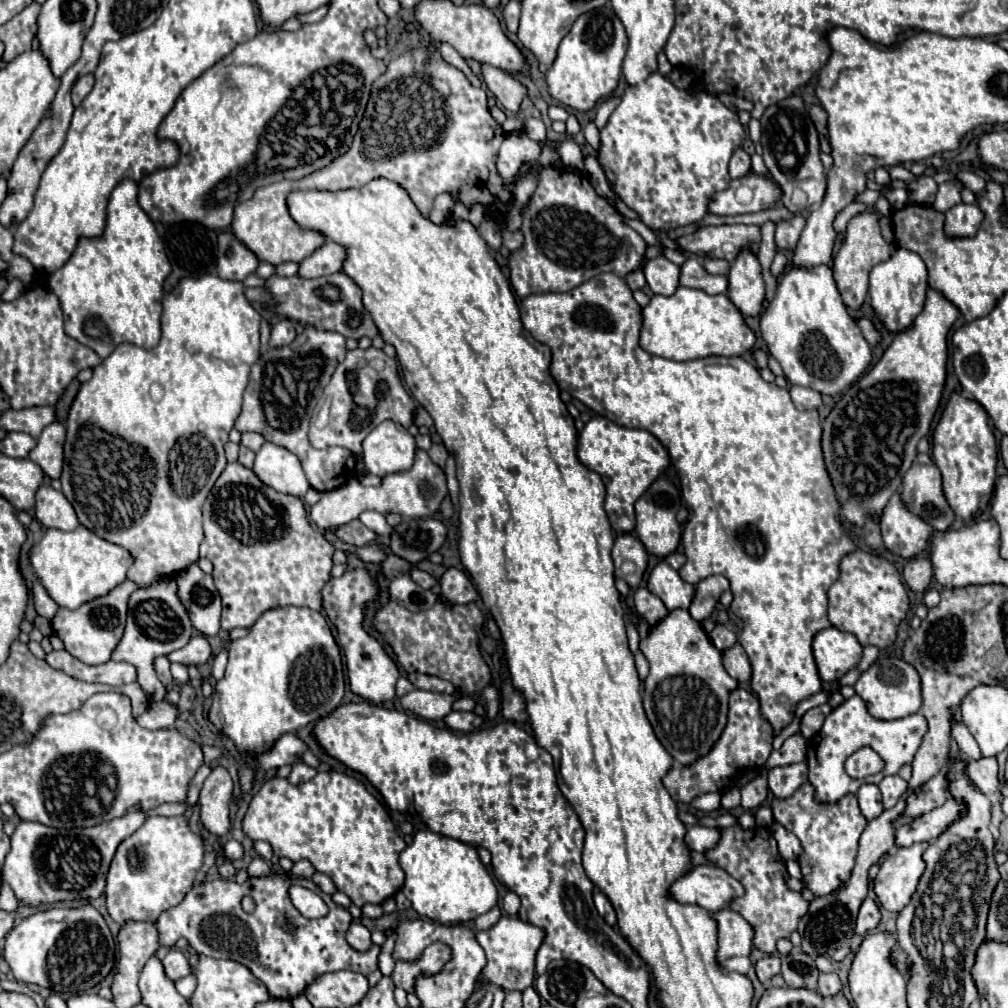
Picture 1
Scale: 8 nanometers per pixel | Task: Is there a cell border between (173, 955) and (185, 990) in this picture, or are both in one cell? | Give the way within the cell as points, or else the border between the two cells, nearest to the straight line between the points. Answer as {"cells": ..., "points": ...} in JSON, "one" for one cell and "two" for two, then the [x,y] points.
{"cells":"two","points":[[175,983],[178,980],[180,980],[180,978],[185,978],[191,972],[190,956]]}

